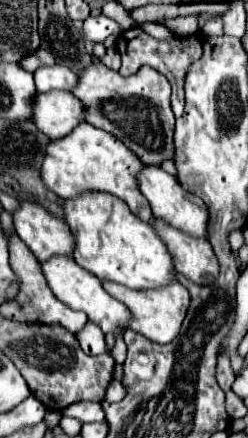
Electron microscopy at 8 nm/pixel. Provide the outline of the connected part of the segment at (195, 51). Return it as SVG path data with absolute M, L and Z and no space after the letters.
M133 28L133 30L127 30L121 34L123 36L123 42L119 46L119 52L121 52L121 58L123 58L123 64L121 64L121 70L119 74L125 76L125 74L135 74L141 66L151 66L159 72L163 72L167 76L167 80L171 82L173 86L173 94L171 94L171 108L173 108L173 114L175 118L179 118L183 114L183 82L185 82L185 76L187 76L187 70L193 62L197 62L201 58L201 42L199 38L187 38L187 40L175 40L175 42L159 42L155 38L151 38L149 34L145 34L141 28Z

